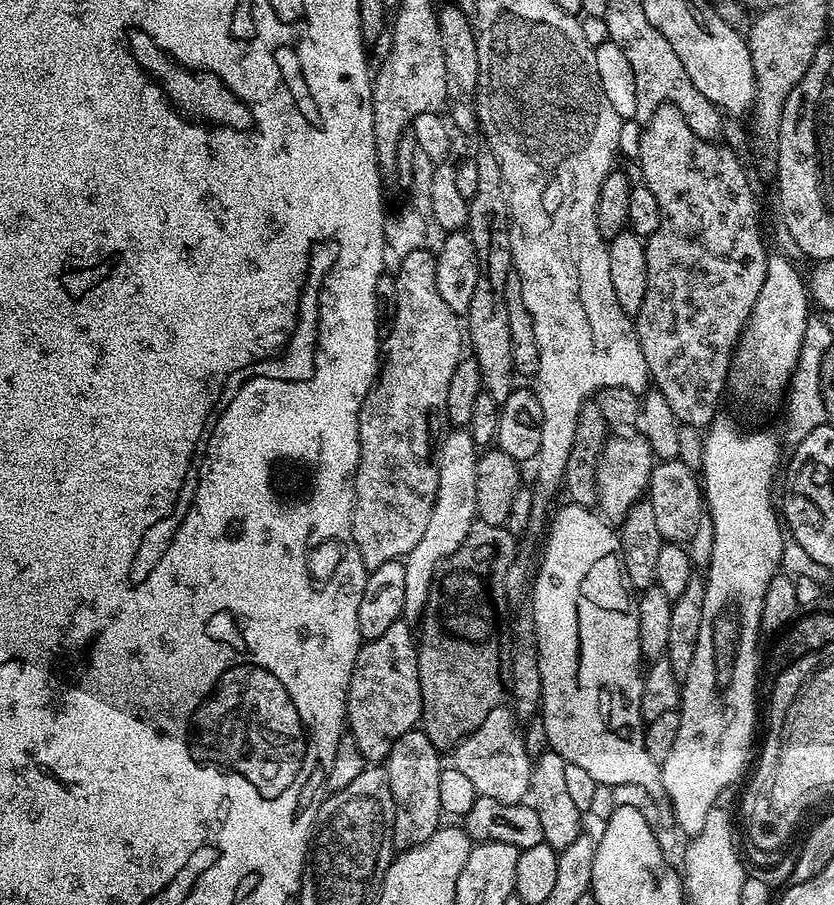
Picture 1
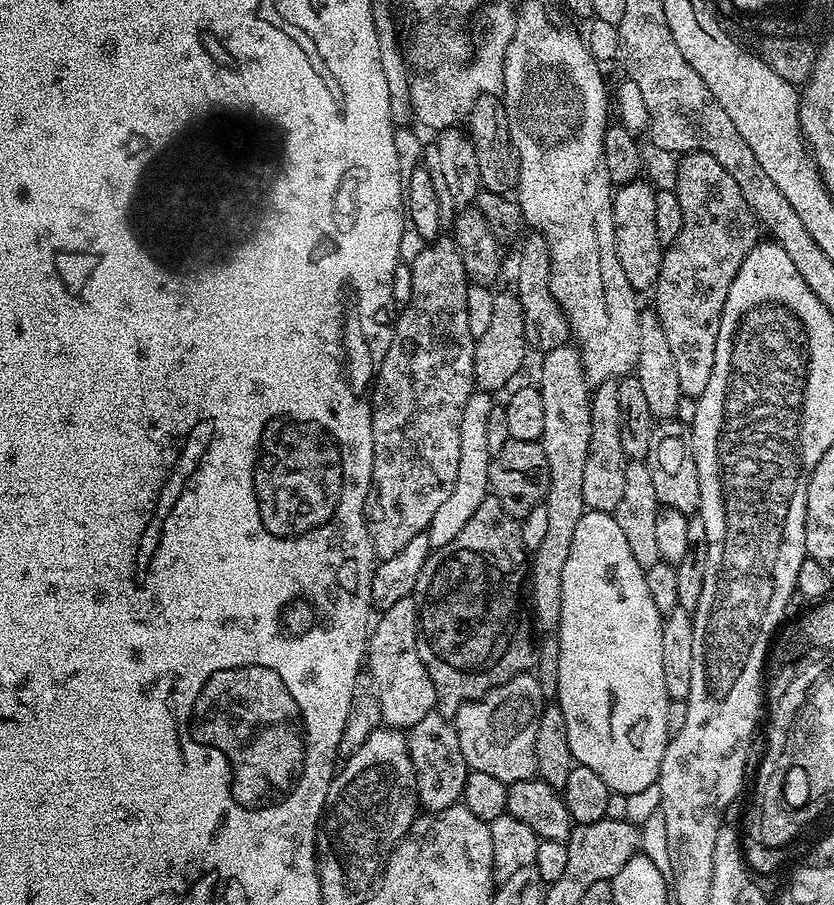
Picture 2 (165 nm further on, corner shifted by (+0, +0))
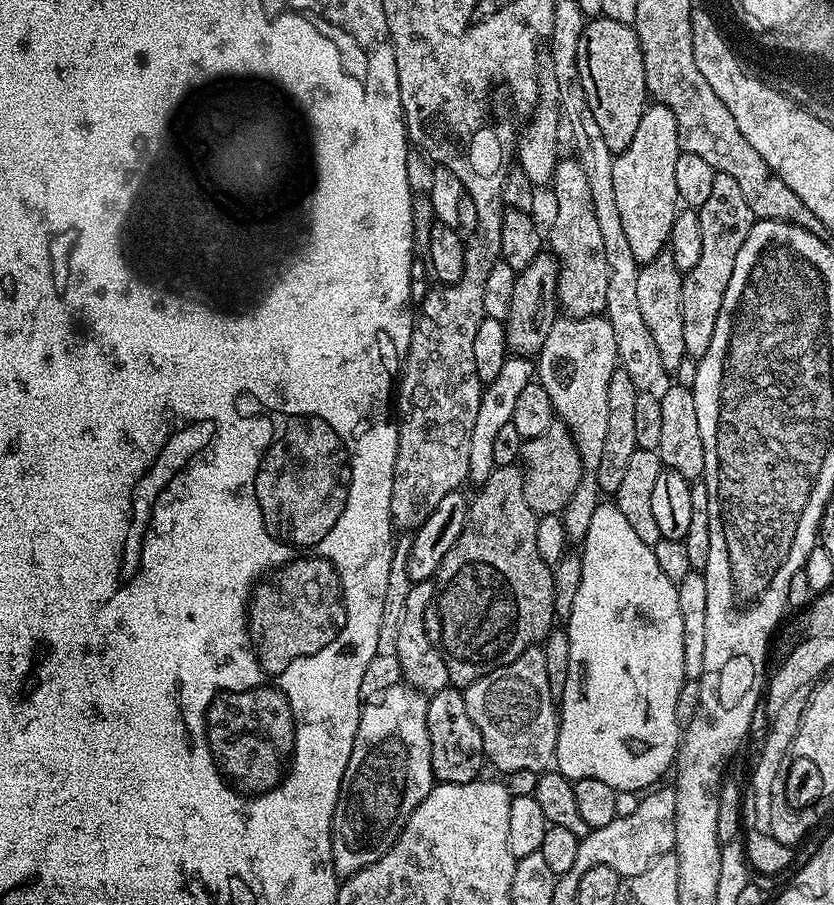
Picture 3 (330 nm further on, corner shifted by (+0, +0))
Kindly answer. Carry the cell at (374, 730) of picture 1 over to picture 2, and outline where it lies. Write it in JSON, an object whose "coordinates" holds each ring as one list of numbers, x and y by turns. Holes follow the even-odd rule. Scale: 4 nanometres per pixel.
{"coordinates":[[412,596,402,598,402,602,390,606,390,610,380,612,370,628,366,668,372,674,372,681,376,683,378,702,382,706,381,721,387,727,397,730,414,727,436,708,434,682,416,645,416,632,419,628,420,609]]}

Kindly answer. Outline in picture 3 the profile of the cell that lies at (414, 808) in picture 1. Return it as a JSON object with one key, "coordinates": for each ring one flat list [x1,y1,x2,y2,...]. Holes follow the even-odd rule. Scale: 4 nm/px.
{"coordinates":[[449,686,428,696,426,722,430,730,432,751,432,774,441,784,465,784,477,779,486,768,486,757,482,746,482,734,470,714,466,714,466,702,459,687]]}

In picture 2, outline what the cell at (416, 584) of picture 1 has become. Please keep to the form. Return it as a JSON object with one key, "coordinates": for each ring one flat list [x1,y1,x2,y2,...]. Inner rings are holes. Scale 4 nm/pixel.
{"coordinates":[[474,390,466,402,466,410,462,410,462,426,460,427,460,444,458,446,458,478,454,481,454,490,450,490,450,498,446,498,446,502,442,502,441,508,434,513,434,518,430,518,430,526,426,533,433,549,454,542,454,538,458,538,458,534,462,534,466,522,470,522,470,517,477,512,478,506,482,506,482,502,489,499,488,479,490,478,492,455,489,451,486,433,493,405,493,393]]}

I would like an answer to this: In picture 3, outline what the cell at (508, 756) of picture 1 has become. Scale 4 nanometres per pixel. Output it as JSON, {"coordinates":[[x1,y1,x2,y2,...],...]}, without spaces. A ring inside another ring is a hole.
{"coordinates":[[543,647,527,648,514,662,502,664,463,689,466,714,482,734,487,763,502,774,518,770,541,773,553,767,560,729,558,704,546,678]]}

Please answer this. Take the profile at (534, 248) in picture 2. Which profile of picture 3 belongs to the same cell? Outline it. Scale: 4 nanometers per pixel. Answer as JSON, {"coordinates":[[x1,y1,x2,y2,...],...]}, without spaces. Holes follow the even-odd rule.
{"coordinates":[[557,159,550,185,556,199,556,213,552,216,552,229,546,232,546,244,556,261,560,263,560,277,556,299,569,317,599,316,606,306,606,289,610,286,610,274,606,266,606,250,602,247,602,233,598,231,598,217,594,214,594,202,590,198,590,182,586,182,579,160]]}

